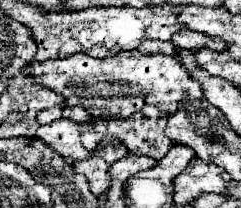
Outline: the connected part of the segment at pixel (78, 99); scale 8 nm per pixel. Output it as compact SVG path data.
M137 50L121 52L119 56L103 60L91 58L83 52L47 62L31 60L23 72L29 78L39 78L45 88L63 96L65 104L83 104L95 116L115 118L129 118L133 112L141 110L147 104L173 114L179 106L179 100L189 94L193 96L193 88L197 88L197 82L189 76L177 54L141 54Z

